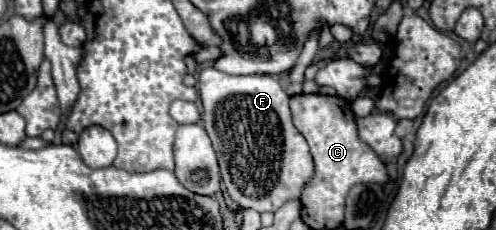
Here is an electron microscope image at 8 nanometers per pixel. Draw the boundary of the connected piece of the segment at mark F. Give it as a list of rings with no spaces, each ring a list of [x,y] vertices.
[[[214,67],[202,69],[198,77],[198,89],[204,105],[204,129],[214,145],[214,151],[218,155],[220,171],[222,171],[222,183],[226,185],[226,191],[230,199],[238,207],[248,207],[258,213],[264,211],[278,211],[286,201],[300,199],[304,183],[312,179],[314,161],[308,149],[306,139],[300,135],[300,131],[292,125],[290,107],[288,107],[288,95],[282,89],[282,85],[270,77],[270,75],[246,75],[246,77],[234,77],[228,73],[222,73]]]

